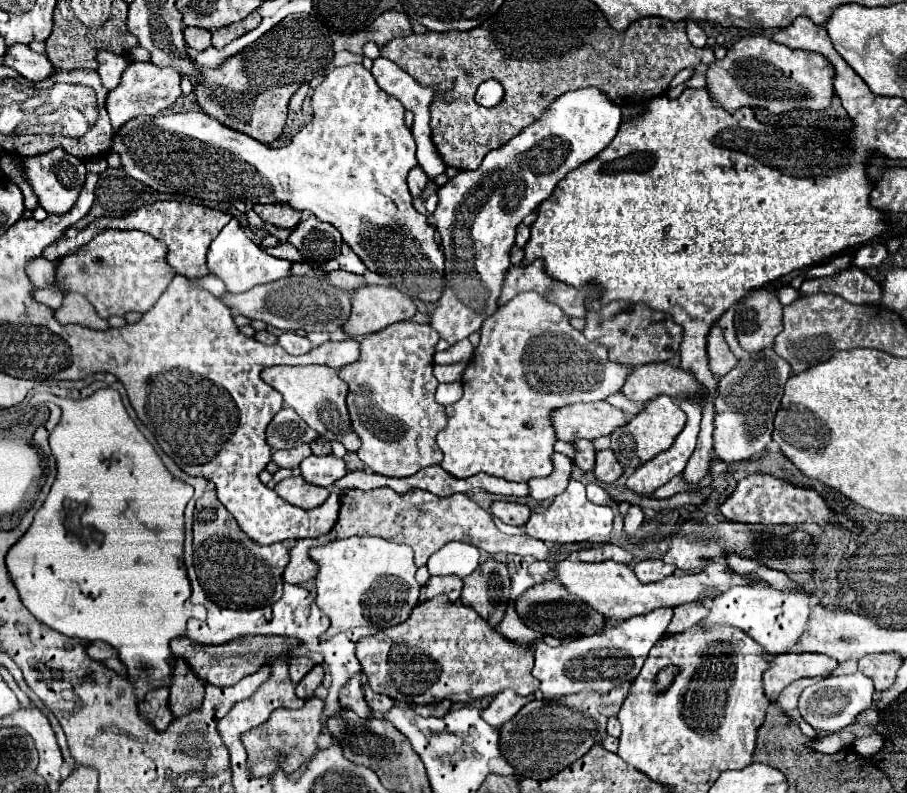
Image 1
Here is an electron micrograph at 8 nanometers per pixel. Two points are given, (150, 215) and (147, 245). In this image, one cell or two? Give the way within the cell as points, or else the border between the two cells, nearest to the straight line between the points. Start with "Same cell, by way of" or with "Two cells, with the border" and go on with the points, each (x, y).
Two cells, with the border (93, 240), (103, 230), (140, 230), (166, 244), (166, 247), (169, 249), (168, 263), (175, 269), (176, 273)

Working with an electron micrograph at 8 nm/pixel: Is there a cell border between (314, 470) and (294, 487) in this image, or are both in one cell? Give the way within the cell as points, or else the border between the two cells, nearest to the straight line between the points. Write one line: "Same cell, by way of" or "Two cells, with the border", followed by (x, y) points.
Two cells, with the border (300, 475), (307, 482), (309, 482), (309, 484), (316, 484), (317, 486), (322, 486), (331, 489)

